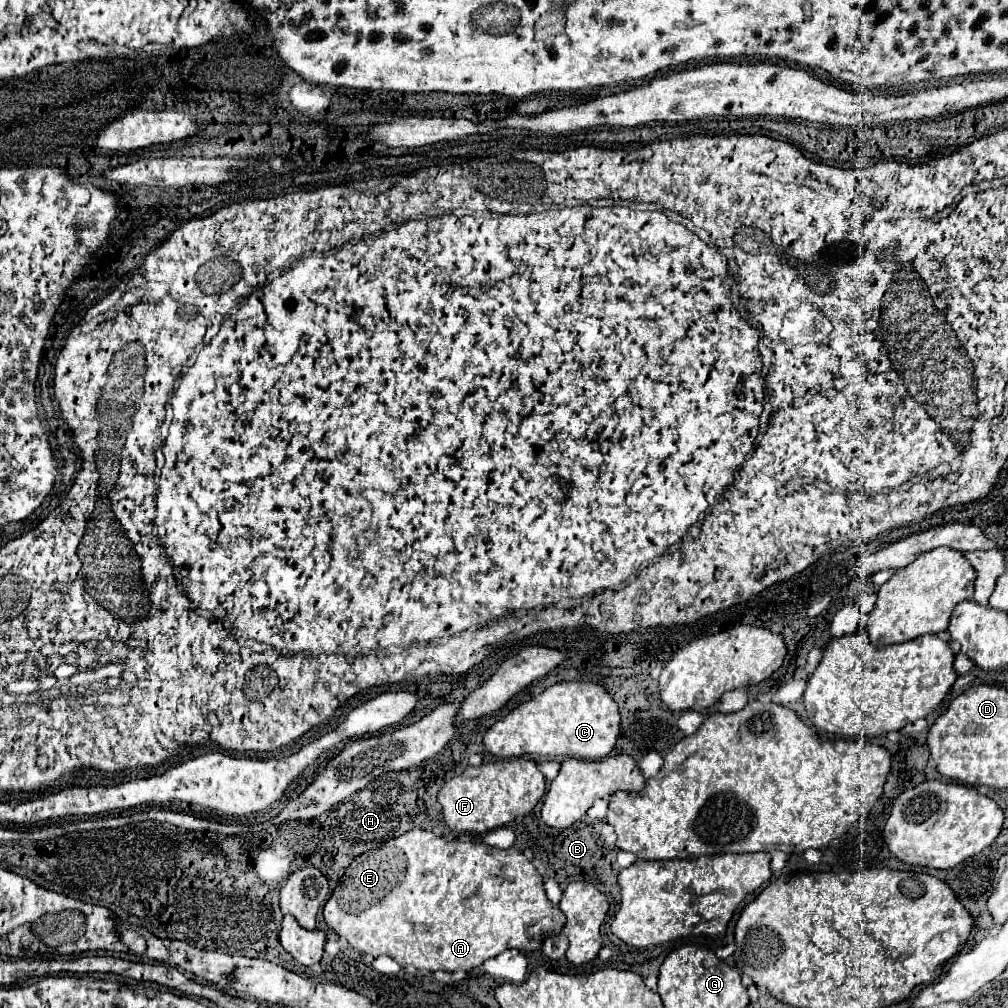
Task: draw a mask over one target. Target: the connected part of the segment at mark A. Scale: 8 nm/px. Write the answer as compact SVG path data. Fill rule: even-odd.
M421 828L403 830L403 834L391 838L391 846L395 846L395 850L403 850L403 858L407 858L407 874L403 874L403 882L399 882L383 902L367 906L363 914L347 914L347 910L339 906L339 894L331 894L323 910L329 928L363 954L387 954L401 966L411 964L419 970L457 972L471 970L507 948L519 948L523 952L537 950L545 936L559 934L565 926L563 912L553 906L545 894L543 876L531 860L515 848L501 850L483 842L447 842L445 838L437 838Z

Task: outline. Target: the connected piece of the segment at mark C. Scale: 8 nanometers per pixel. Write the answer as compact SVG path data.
M559 682L537 698L517 706L505 718L495 722L483 742L485 750L501 758L519 758L527 754L539 756L571 756L583 760L605 758L619 734L619 712L615 700L595 682Z

